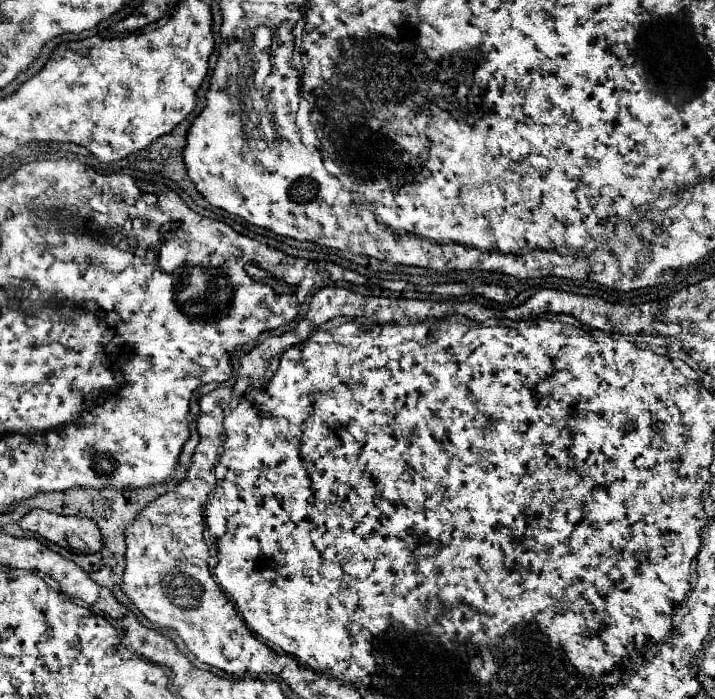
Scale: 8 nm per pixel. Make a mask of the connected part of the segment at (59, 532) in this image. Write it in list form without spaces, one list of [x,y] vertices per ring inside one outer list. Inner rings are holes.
[[[34,509],[20,519],[20,527],[64,549],[74,549],[74,541],[84,543],[86,553],[98,553],[104,547],[102,531],[90,517],[66,517]]]

